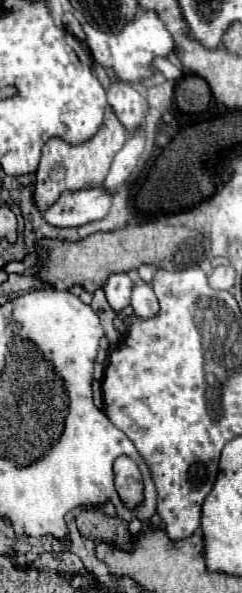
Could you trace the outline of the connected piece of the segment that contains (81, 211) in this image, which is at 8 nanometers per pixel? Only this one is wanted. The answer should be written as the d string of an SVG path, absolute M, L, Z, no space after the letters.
M104 187L64 191L60 199L50 205L42 215L54 227L80 227L106 217L112 199L112 193Z

